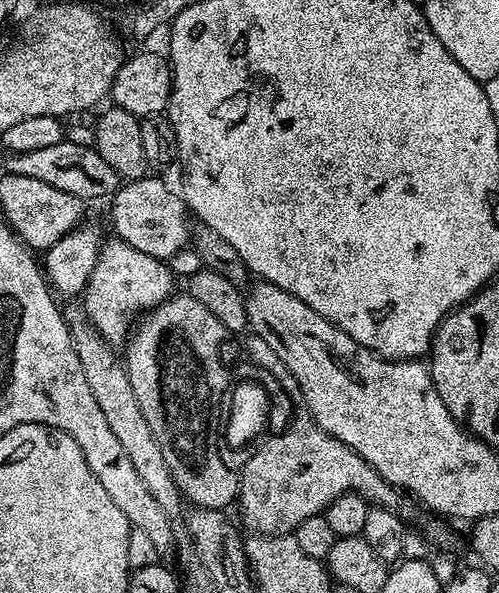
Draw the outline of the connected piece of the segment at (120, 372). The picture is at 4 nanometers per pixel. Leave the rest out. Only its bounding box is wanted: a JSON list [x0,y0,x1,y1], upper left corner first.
[65,309,184,513]

